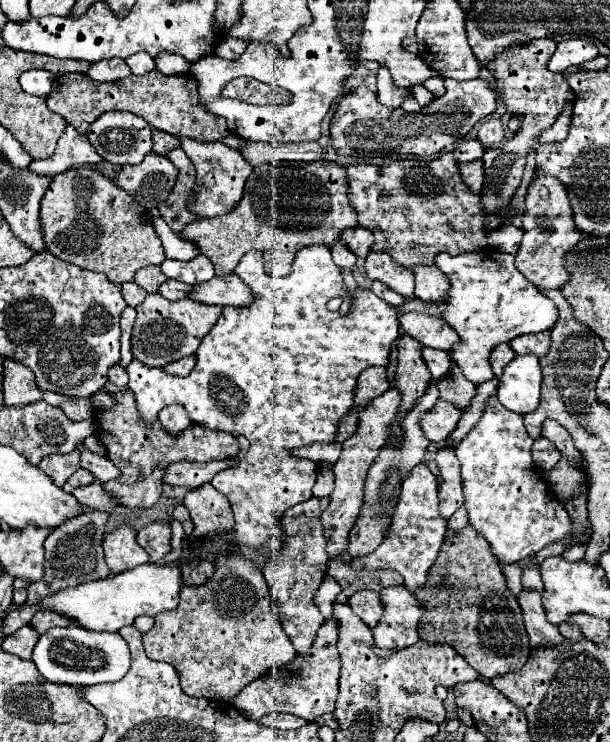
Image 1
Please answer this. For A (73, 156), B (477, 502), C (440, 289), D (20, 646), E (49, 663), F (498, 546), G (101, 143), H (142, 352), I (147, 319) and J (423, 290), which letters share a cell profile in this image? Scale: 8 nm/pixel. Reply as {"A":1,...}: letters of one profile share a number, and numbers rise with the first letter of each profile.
{"A":1,"B":2,"C":3,"D":4,"E":5,"F":2,"G":6,"H":7,"I":7,"J":3}

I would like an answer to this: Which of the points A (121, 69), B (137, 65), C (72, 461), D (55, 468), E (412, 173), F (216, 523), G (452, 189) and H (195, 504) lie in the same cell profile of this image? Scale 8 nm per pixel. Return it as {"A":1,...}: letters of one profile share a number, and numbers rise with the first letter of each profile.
{"A":1,"B":2,"C":3,"D":3,"E":4,"F":5,"G":4,"H":5}

